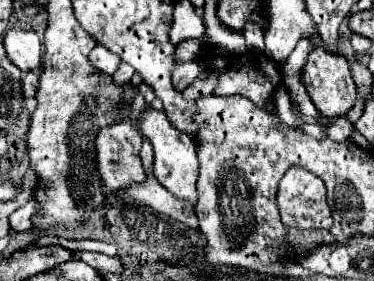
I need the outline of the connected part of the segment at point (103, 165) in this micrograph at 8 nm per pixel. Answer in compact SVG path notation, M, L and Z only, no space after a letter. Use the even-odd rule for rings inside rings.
M131 119L117 121L111 127L103 127L97 133L95 139L95 151L97 151L97 173L103 185L103 191L117 191L117 187L123 187L125 183L133 183L133 179L145 179L145 171L139 159L141 149L141 133L131 123Z

